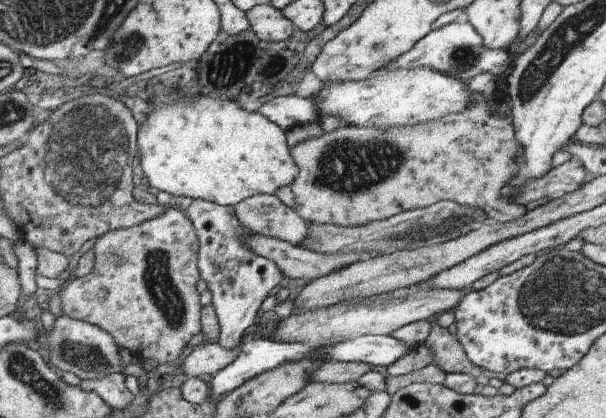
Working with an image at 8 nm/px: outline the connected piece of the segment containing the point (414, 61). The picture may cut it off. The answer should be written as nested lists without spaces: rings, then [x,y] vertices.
[[[450,22],[444,26],[429,30],[427,35],[401,59],[395,59],[386,70],[419,69],[427,67],[443,72],[443,75],[454,75],[455,79],[462,79],[467,83],[479,73],[489,72],[492,75],[501,75],[509,64],[508,54],[503,49],[487,49],[481,45],[481,37],[475,33],[473,25],[469,22]]]

